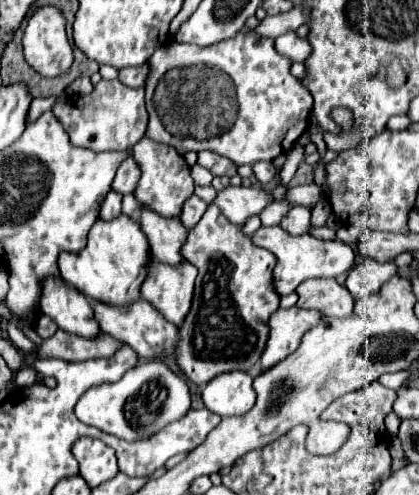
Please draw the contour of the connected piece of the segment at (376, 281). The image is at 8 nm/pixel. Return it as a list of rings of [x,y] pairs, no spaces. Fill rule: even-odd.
[[[365,259],[361,265],[349,271],[345,287],[355,299],[365,299],[379,291],[379,287],[397,275],[395,263],[377,263],[371,259]]]

